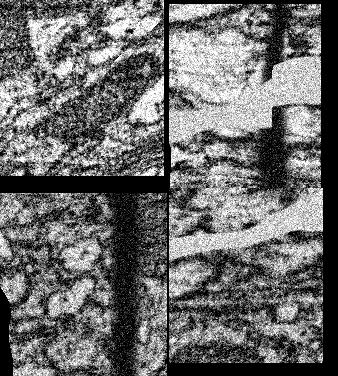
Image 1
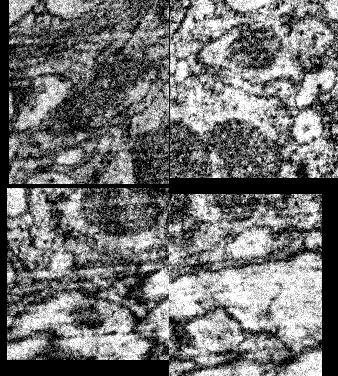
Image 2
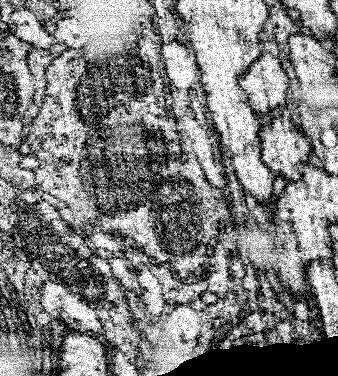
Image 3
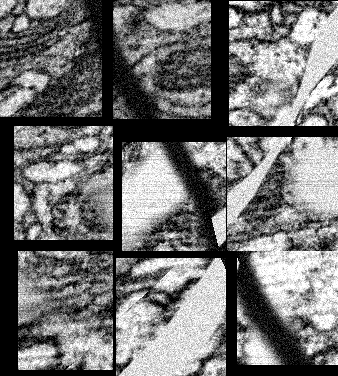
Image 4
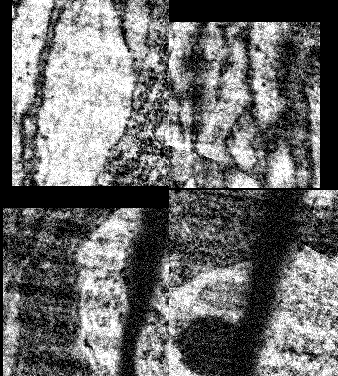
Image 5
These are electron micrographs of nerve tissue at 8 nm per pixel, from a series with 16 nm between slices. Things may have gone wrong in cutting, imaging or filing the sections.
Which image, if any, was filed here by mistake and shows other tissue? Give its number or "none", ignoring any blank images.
5

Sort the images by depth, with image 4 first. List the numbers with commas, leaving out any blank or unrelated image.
4, 3, 1, 2

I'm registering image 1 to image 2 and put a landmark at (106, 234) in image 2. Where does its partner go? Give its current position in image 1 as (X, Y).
(234, 342)

